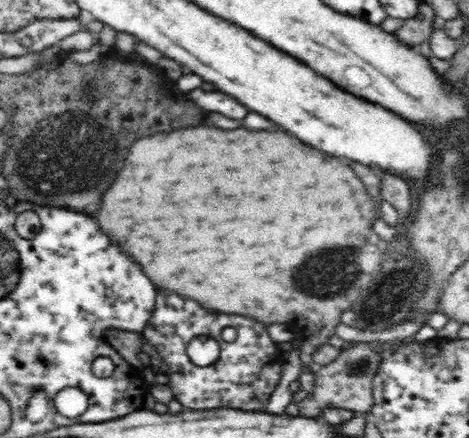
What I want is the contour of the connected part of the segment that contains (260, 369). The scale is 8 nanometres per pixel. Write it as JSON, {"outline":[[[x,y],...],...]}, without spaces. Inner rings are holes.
{"outline":[[[158,290],[156,310],[150,314],[142,336],[166,362],[166,374],[169,376],[167,385],[171,388],[173,398],[185,409],[192,411],[231,408],[260,412],[280,382],[284,356],[287,353],[278,348],[277,342],[270,338],[267,326],[262,321],[242,315],[212,312],[200,302],[182,298],[168,290]],[[226,327],[232,327],[238,332],[234,342],[222,340],[222,331]],[[196,336],[218,341],[221,351],[216,363],[199,367],[190,360],[187,346]]]}

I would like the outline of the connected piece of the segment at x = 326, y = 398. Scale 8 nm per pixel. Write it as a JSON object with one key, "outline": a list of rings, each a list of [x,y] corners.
{"outline":[[[358,342],[348,344],[338,358],[323,366],[315,374],[312,393],[297,402],[299,415],[308,419],[321,417],[324,410],[342,408],[357,412],[369,412],[373,405],[372,379],[384,358],[383,352],[374,349],[378,342]]]}

